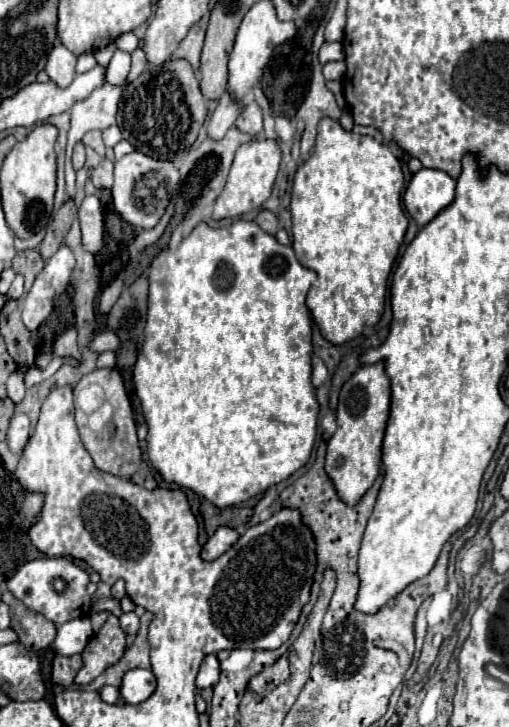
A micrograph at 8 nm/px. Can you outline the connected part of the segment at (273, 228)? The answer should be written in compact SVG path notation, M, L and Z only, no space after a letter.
M260 211L258 217L256 217L256 223L258 223L266 233L270 233L270 235L276 235L276 231L278 231L278 219L276 219L276 215L270 213L270 211Z

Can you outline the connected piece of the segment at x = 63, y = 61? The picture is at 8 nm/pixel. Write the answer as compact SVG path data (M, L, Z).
M56 45L50 51L48 63L46 63L46 73L50 81L54 81L58 87L68 87L76 75L76 55L70 53L64 45Z

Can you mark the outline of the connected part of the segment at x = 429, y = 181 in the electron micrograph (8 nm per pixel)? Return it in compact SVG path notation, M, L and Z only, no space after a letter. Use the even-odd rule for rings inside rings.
M420 169L404 193L404 207L410 217L424 227L454 201L454 187L456 181L448 173Z

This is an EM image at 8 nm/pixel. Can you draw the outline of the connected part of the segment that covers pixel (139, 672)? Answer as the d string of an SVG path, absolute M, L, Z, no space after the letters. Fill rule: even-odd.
M132 669L126 673L120 697L124 703L142 703L146 701L156 689L156 677L150 669Z

